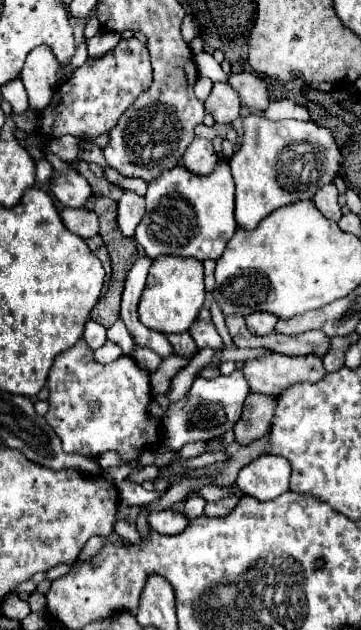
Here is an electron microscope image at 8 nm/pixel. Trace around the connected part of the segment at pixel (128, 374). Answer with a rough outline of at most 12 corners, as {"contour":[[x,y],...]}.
{"contour":[[84,339],[48,375],[66,453],[124,461],[162,439],[150,375]]}

